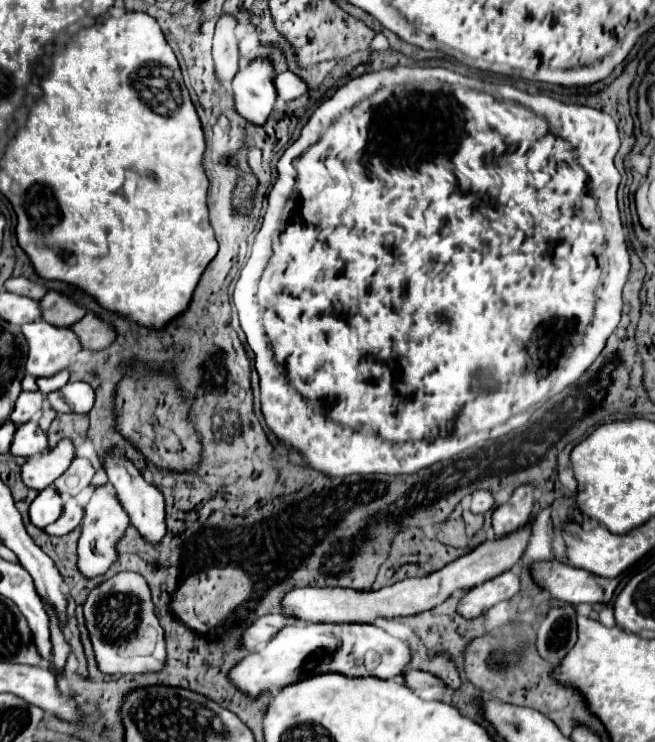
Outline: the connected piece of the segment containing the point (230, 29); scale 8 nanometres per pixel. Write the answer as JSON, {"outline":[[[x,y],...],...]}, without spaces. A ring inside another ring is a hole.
{"outline":[[[222,15],[216,23],[214,35],[214,71],[220,83],[230,83],[238,71],[238,39],[234,35],[236,19],[230,15]]]}

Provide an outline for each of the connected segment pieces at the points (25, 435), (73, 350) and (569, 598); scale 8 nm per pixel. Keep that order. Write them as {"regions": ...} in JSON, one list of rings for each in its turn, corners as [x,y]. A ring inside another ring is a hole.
{"regions":[[[[28,421],[22,425],[16,425],[16,433],[10,445],[10,453],[14,457],[34,457],[48,451],[48,439],[46,433],[38,427],[36,421]]],[[[44,319],[22,325],[22,333],[30,347],[26,371],[36,379],[68,369],[72,357],[82,351],[80,339],[70,327],[56,327]]],[[[548,561],[532,565],[534,581],[548,589],[550,595],[566,603],[610,603],[620,579],[596,577],[576,567]]]]}

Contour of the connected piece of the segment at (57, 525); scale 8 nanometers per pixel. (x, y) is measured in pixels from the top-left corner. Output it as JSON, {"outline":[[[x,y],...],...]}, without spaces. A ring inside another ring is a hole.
{"outline":[[[72,497],[72,499],[68,499],[66,503],[64,503],[64,511],[62,511],[62,515],[60,515],[60,521],[54,521],[54,523],[50,523],[50,525],[46,525],[44,527],[44,533],[48,533],[48,535],[66,535],[66,533],[70,533],[70,531],[74,531],[78,525],[80,525],[80,517],[84,515],[84,511],[82,511],[82,507],[78,505],[78,501]]]}

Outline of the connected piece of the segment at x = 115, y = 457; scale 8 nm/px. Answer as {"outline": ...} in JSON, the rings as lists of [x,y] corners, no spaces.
{"outline":[[[108,453],[104,459],[104,471],[108,473],[108,481],[112,483],[124,511],[130,517],[130,525],[144,537],[144,541],[156,545],[166,535],[166,523],[164,523],[164,497],[162,493],[144,481],[142,473],[122,455],[122,453]]]}

